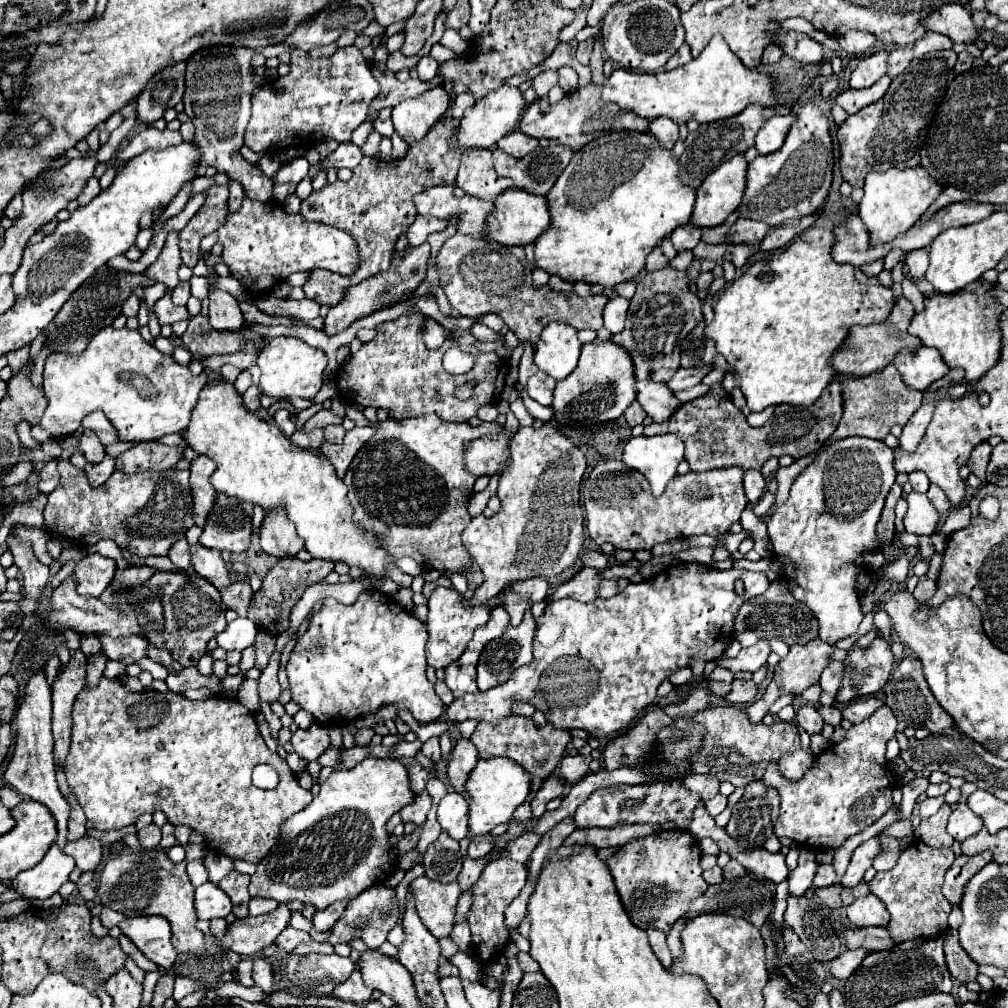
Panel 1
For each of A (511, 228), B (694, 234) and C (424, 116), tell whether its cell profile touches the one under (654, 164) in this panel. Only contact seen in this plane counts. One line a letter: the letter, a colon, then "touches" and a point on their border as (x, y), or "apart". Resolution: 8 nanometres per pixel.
A: touches (550, 219)
B: touches (677, 227)
C: apart

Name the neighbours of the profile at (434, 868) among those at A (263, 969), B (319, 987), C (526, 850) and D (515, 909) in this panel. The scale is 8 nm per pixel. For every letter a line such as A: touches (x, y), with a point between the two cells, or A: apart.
A: apart
B: apart
C: apart
D: apart

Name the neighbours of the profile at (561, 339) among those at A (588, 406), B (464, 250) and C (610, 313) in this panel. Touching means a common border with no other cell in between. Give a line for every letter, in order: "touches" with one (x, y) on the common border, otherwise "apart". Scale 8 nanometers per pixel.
A: touches (575, 367)
B: touches (552, 322)
C: apart

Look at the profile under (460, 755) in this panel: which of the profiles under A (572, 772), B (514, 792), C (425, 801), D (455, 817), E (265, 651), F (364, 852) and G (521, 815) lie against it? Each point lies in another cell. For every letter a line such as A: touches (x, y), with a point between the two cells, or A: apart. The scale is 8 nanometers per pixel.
A: apart
B: touches (467, 781)
C: apart
D: touches (462, 796)
E: apart
F: apart
G: touches (475, 747)

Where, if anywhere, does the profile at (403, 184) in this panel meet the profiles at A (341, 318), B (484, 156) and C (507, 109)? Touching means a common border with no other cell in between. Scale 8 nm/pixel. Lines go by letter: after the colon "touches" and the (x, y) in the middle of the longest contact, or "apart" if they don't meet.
A: touches (364, 280)
B: touches (458, 165)
C: touches (455, 135)

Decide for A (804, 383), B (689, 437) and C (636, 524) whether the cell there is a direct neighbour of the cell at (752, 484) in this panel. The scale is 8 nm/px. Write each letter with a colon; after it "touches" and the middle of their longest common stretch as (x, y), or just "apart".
A: apart
B: touches (751, 468)
C: touches (743, 488)

